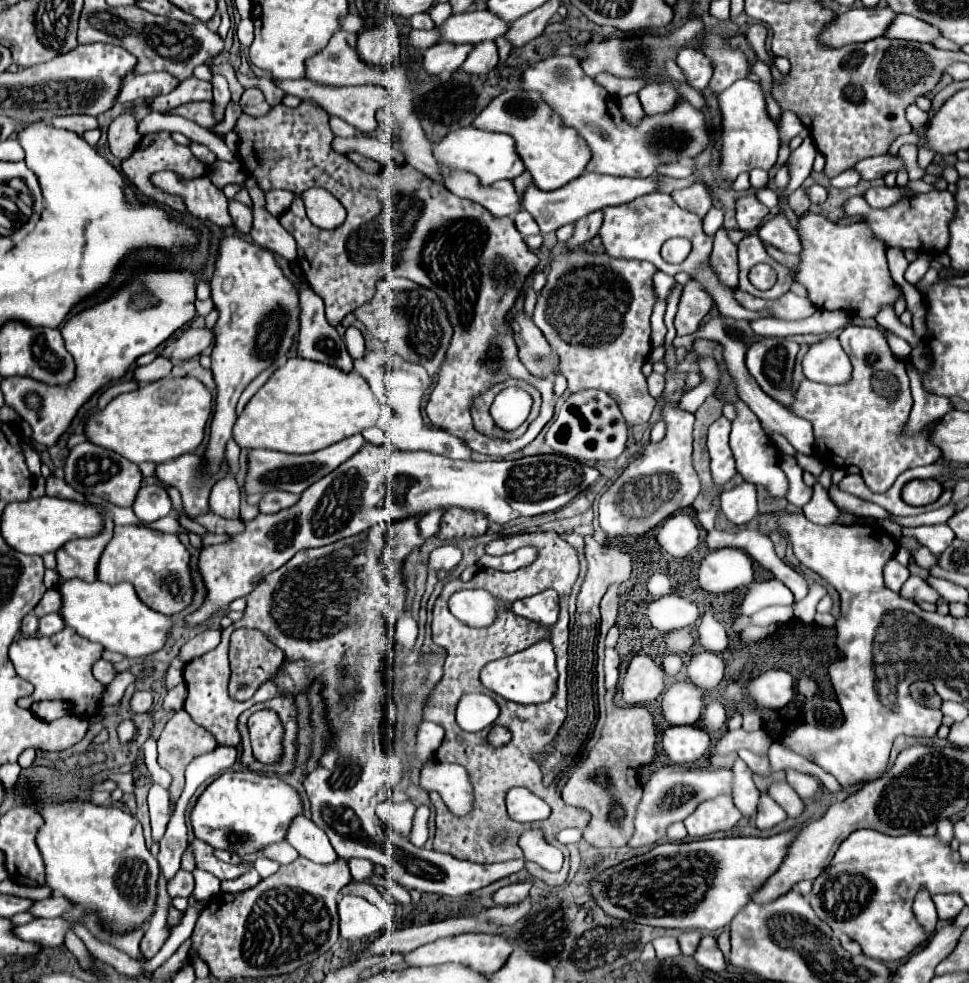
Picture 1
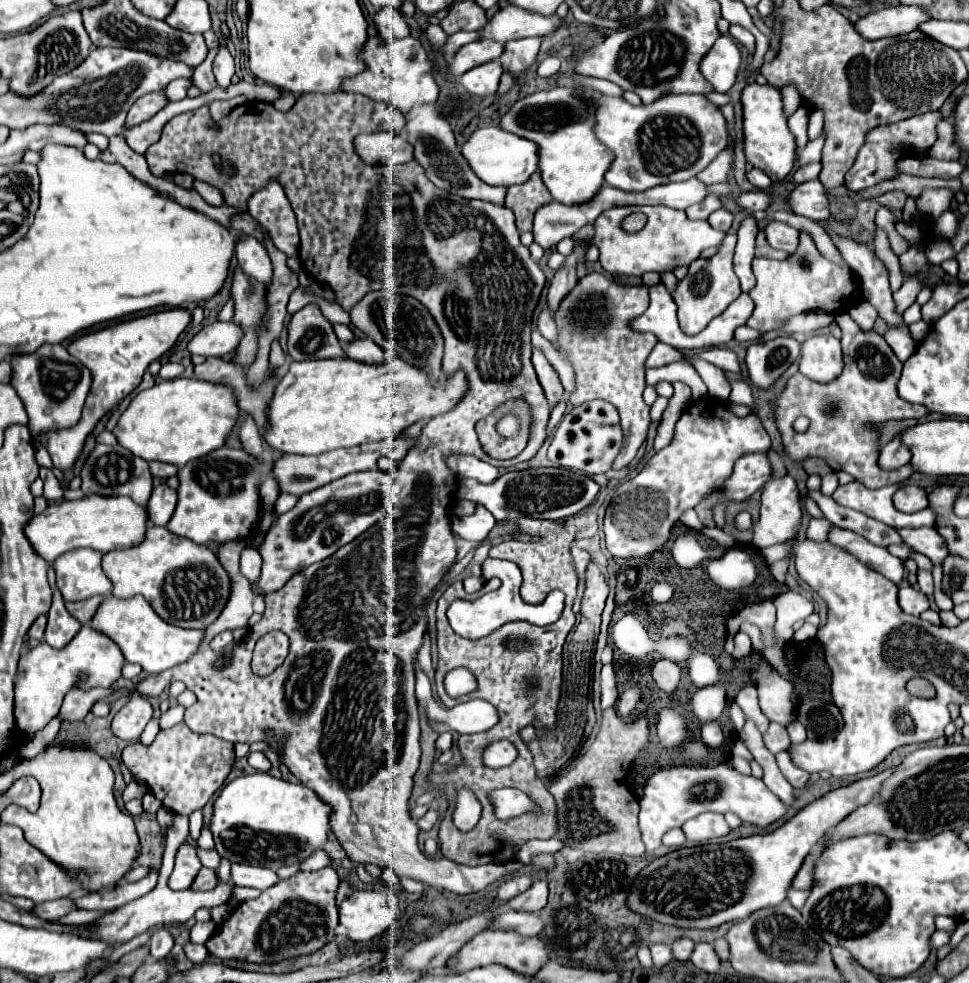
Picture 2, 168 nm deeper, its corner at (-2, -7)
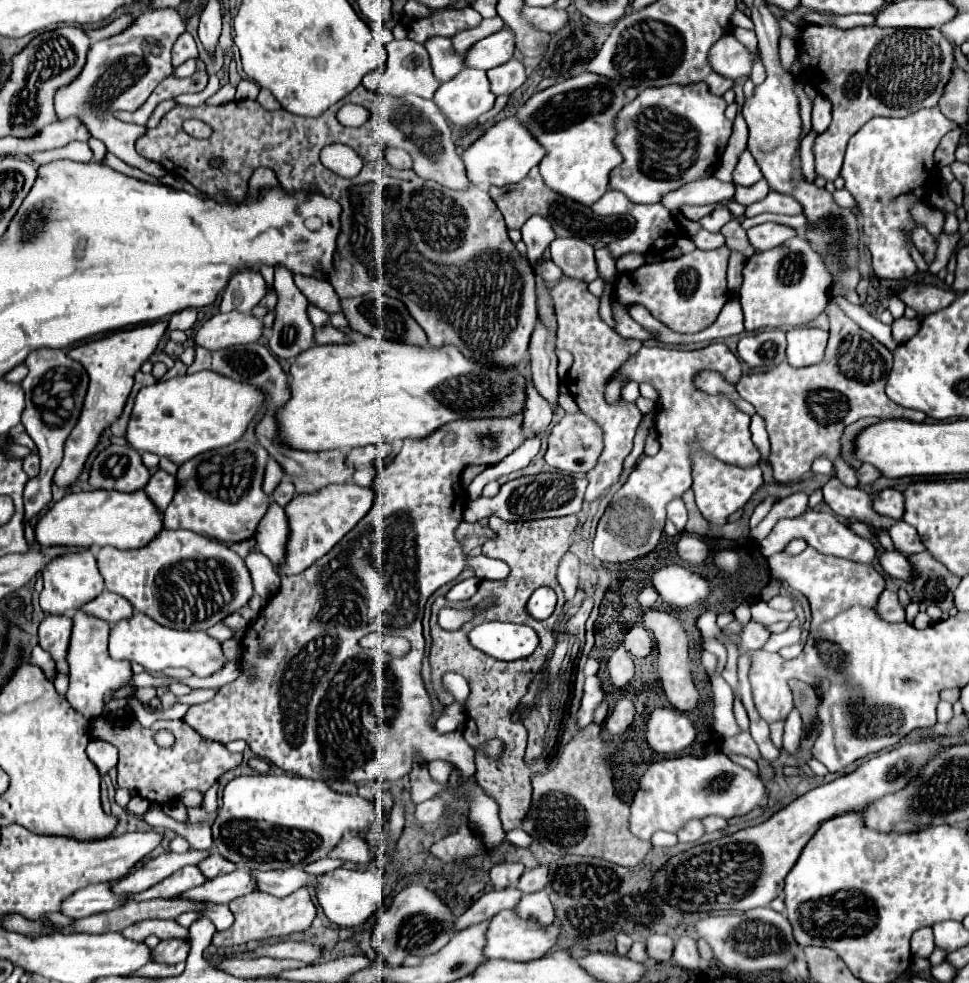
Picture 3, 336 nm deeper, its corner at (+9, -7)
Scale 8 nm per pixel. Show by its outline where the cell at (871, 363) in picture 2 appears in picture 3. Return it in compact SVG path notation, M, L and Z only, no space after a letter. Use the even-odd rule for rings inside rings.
M833 301L827 305L827 315L829 315L829 345L825 349L825 357L817 365L809 367L791 367L789 363L781 363L769 371L753 371L741 377L737 383L737 393L749 401L757 415L761 415L767 423L767 433L771 439L771 467L773 467L773 477L777 483L795 483L799 481L805 473L811 471L811 463L815 457L827 457L837 465L837 477L841 483L849 487L857 487L855 471L841 461L839 457L839 439L843 435L843 429L863 417L879 417L879 419L909 419L909 421L923 421L927 415L917 411L917 409L905 409L885 395L885 381L889 377L891 365L893 365L893 353L881 345L873 335L863 331L855 321L851 321Z

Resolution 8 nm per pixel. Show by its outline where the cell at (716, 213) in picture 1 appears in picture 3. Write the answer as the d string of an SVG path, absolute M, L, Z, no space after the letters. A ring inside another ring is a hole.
M721 205L721 209L715 209L713 213L709 213L705 219L701 219L701 227L707 231L719 231L727 221L731 221L731 211L727 207Z

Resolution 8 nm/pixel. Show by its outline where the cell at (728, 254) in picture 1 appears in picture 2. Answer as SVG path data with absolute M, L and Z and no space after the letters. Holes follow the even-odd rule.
M726 235L720 251L710 257L710 259L696 259L690 265L688 275L678 281L674 301L678 305L678 323L680 329L686 335L698 335L716 315L720 315L734 299L738 299L740 291L740 281L736 273L732 271L732 255L734 255L734 245L736 245L736 235Z

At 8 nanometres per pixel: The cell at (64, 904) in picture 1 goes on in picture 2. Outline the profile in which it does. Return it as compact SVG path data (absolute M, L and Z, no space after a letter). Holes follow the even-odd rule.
M154 869L148 877L136 881L136 883L126 883L126 885L120 885L120 887L110 889L110 891L82 895L82 897L76 899L76 909L84 909L84 911L112 911L112 909L118 909L118 907L142 897L144 893L150 893L156 887L156 879L158 879L158 871Z

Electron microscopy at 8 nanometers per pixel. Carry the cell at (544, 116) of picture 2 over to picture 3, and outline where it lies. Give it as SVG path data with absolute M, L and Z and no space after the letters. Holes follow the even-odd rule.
M585 71L535 93L517 111L523 125L547 149L545 159L539 163L545 185L587 207L605 195L609 173L623 159L615 145L615 117L625 103L625 87L619 81Z

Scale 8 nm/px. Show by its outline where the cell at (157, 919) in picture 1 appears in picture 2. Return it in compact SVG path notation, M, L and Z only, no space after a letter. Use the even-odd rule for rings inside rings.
M156 929L150 937L150 957L152 959L164 959L170 955L174 947L174 937L166 929Z

